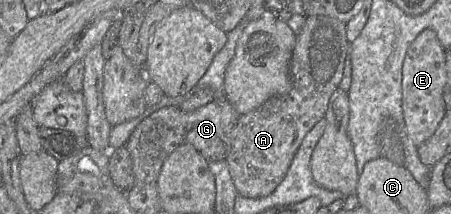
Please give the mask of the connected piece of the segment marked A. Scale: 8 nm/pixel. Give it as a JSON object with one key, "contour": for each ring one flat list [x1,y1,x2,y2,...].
{"contour":[[306,16,303,27,296,34,290,60,289,91,272,96,258,108,240,115,235,127,228,134,228,153,225,159,238,195,260,198,271,194,284,178,305,135,325,117,330,97,339,87,349,53,346,25,347,23,329,16]]}

